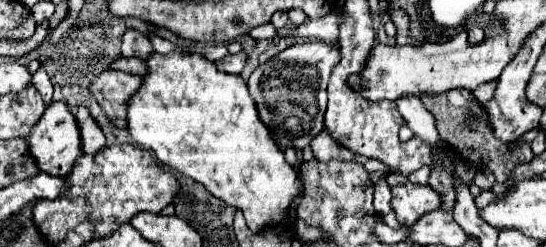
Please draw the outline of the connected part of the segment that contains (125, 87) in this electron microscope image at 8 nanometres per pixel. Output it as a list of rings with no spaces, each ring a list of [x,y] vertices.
[[[110,69],[108,73],[102,73],[92,83],[92,95],[100,103],[106,117],[118,127],[124,129],[128,125],[126,121],[126,109],[128,101],[132,99],[132,93],[136,93],[142,85],[142,77],[130,75],[124,71]]]

